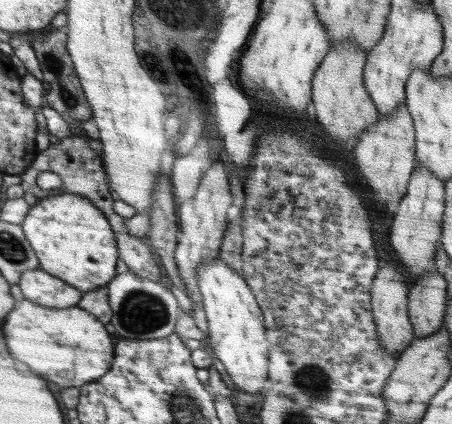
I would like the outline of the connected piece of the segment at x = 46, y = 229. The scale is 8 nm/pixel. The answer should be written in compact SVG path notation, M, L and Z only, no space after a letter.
M73 193L57 194L41 198L29 208L27 217L23 219L21 227L33 247L35 255L39 257L40 268L47 273L79 288L81 293L107 285L116 276L117 259L119 259L115 232L111 228L105 214L95 207L93 202L85 196Z

